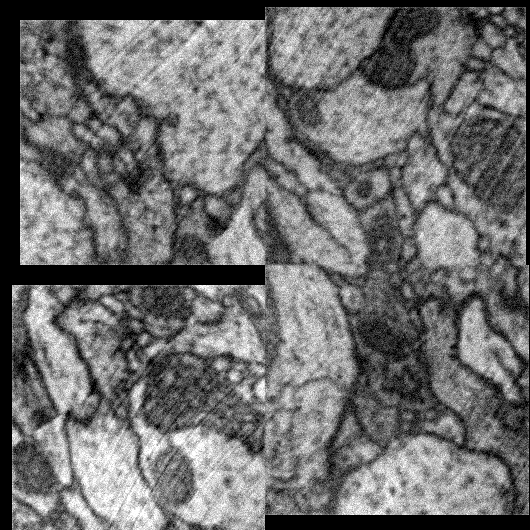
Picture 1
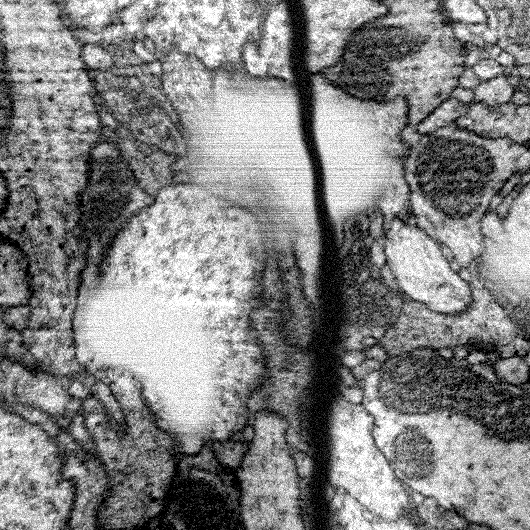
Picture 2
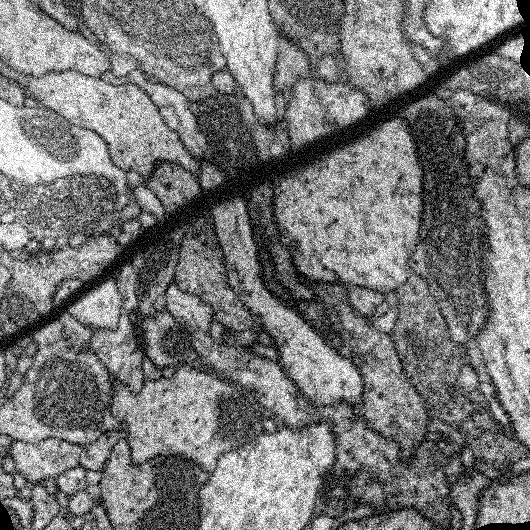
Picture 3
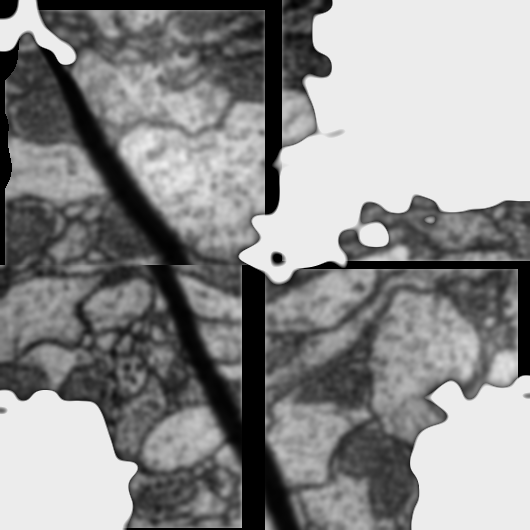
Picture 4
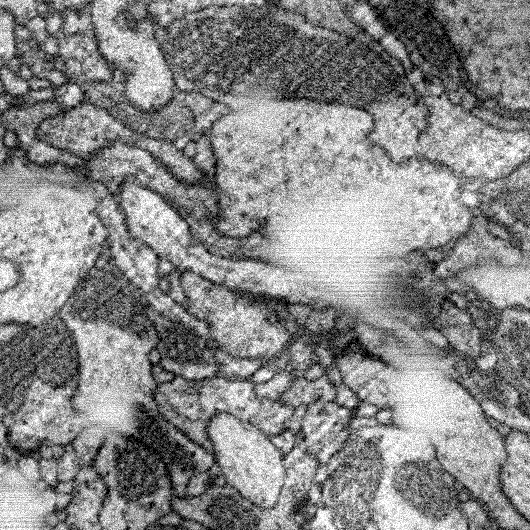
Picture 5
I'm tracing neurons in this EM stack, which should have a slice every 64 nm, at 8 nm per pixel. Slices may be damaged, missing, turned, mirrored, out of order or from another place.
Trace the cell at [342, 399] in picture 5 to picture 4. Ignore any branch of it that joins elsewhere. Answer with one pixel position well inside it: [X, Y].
[124, 345]

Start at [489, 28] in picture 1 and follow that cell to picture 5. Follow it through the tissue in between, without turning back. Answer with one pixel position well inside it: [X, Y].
[48, 467]

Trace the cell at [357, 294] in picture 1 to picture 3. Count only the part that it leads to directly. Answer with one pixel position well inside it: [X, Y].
[484, 420]

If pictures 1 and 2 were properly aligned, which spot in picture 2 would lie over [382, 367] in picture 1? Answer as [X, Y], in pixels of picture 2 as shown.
[134, 118]

